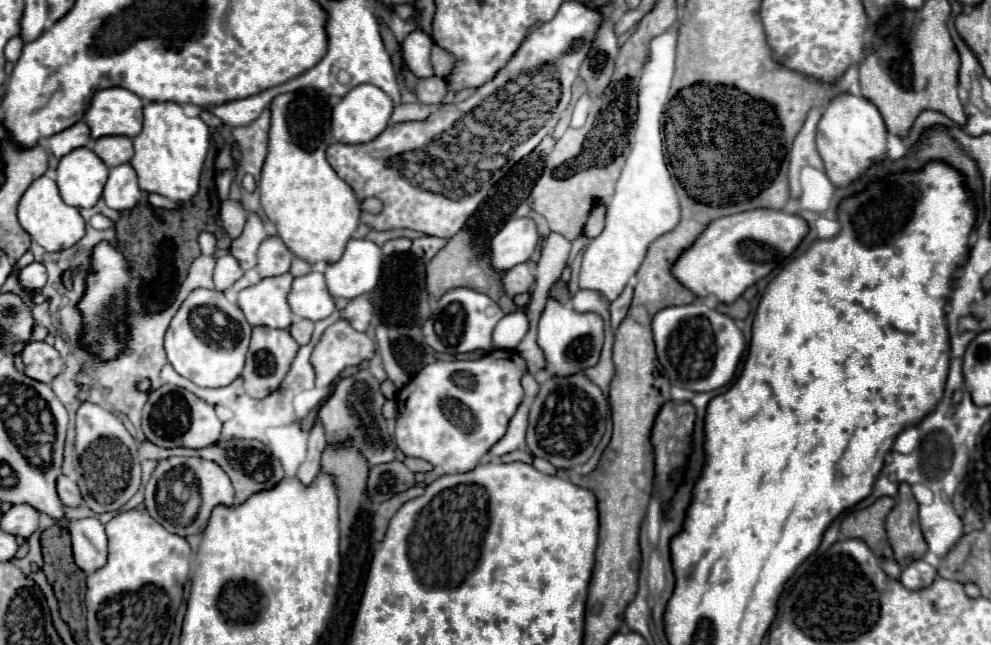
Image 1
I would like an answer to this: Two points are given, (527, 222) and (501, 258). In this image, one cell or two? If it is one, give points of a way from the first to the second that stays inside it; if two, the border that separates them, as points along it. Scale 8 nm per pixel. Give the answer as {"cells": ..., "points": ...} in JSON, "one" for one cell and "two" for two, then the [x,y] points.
{"cells":"one","points":[[518,243]]}

